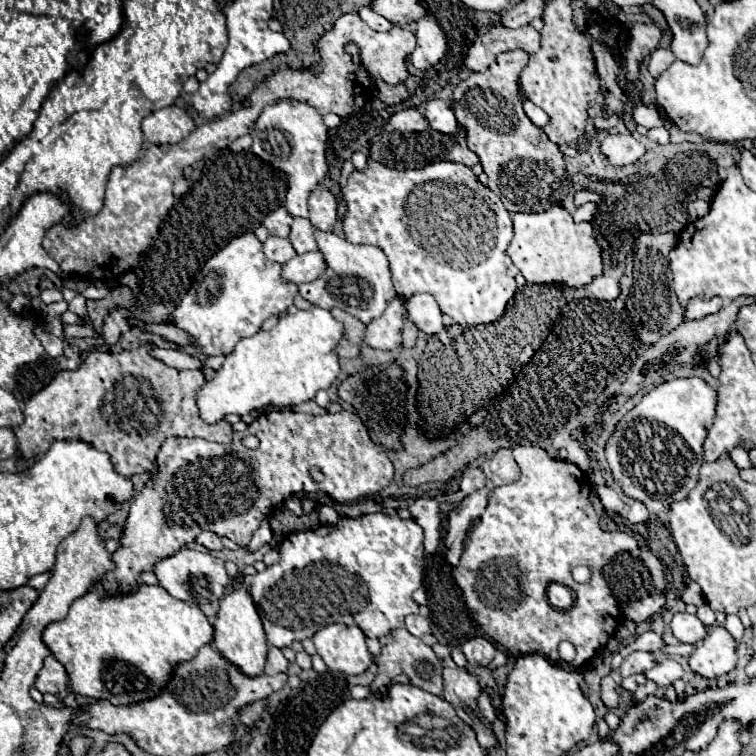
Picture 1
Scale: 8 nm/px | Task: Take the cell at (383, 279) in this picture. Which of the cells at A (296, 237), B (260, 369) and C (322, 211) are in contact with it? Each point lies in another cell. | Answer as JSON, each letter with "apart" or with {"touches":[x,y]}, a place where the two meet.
{"A":{"touches":[315,240]},"B":{"touches":[322,308]},"C":{"touches":[323,230]}}

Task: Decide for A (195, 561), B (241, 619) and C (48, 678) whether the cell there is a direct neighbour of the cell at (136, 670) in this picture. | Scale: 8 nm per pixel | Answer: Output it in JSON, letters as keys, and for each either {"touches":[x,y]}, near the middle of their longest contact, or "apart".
{"A":{"touches":[175,597]},"B":{"touches":[213,631]},"C":{"touches":[63,668]}}

